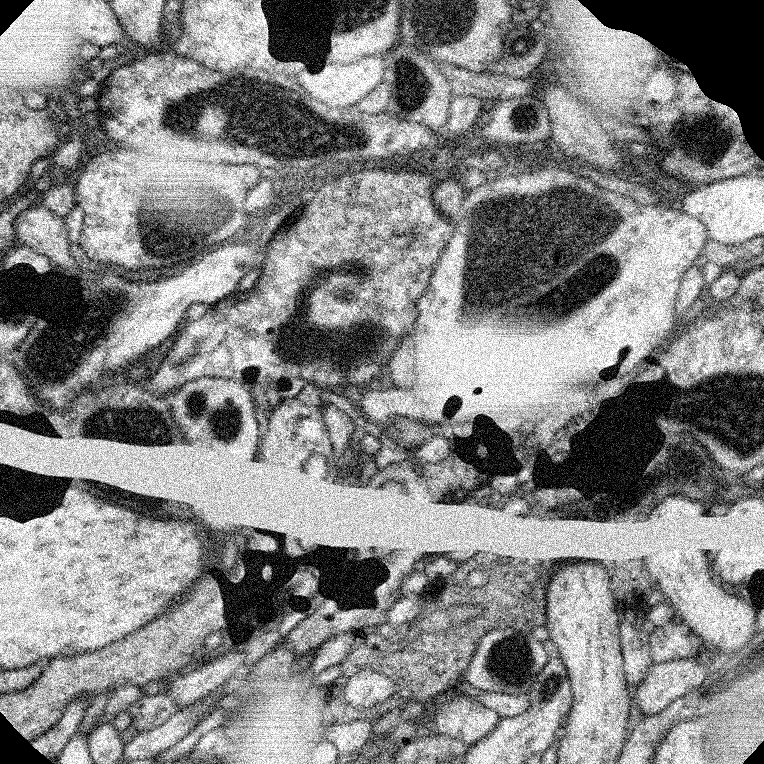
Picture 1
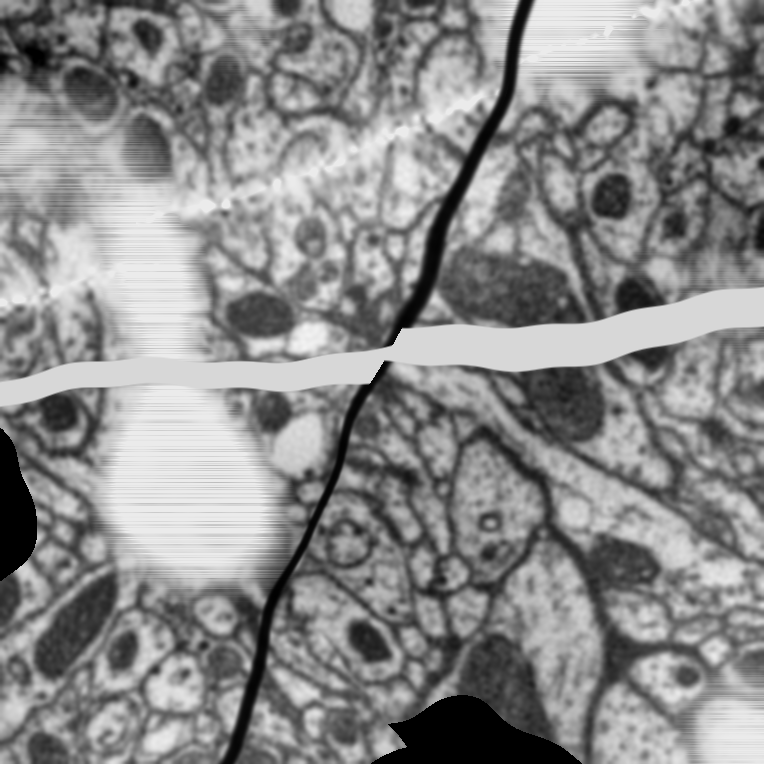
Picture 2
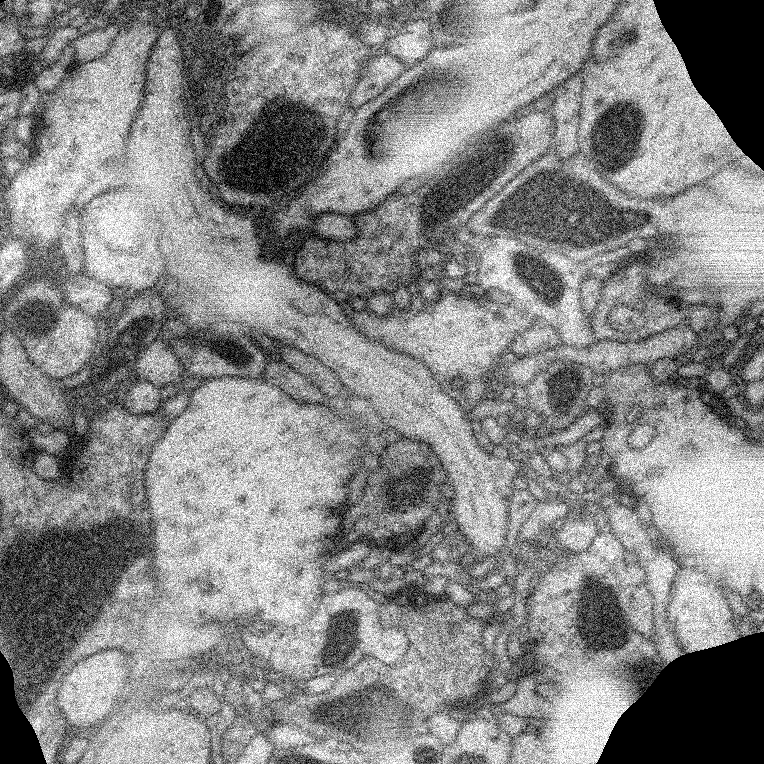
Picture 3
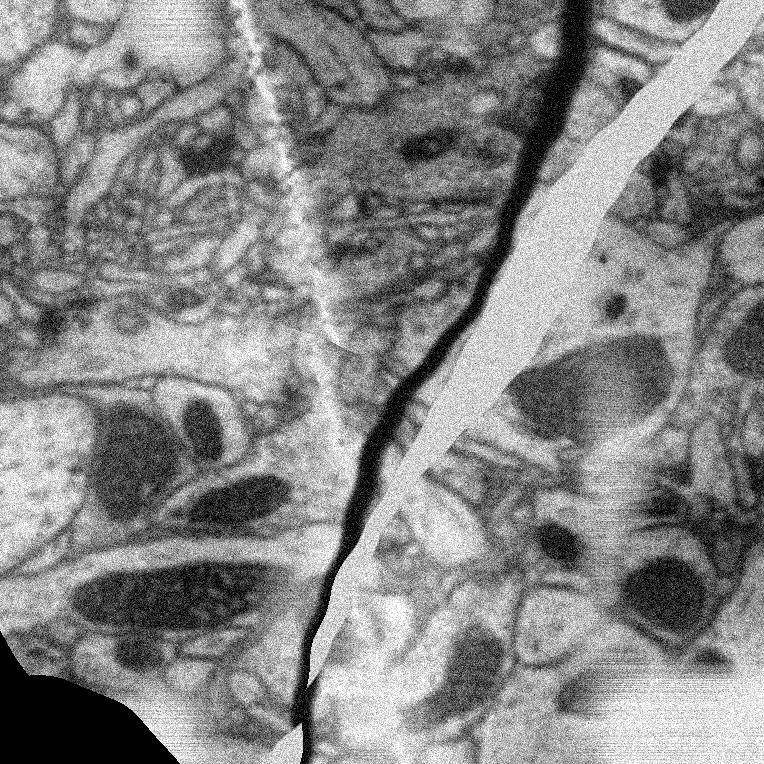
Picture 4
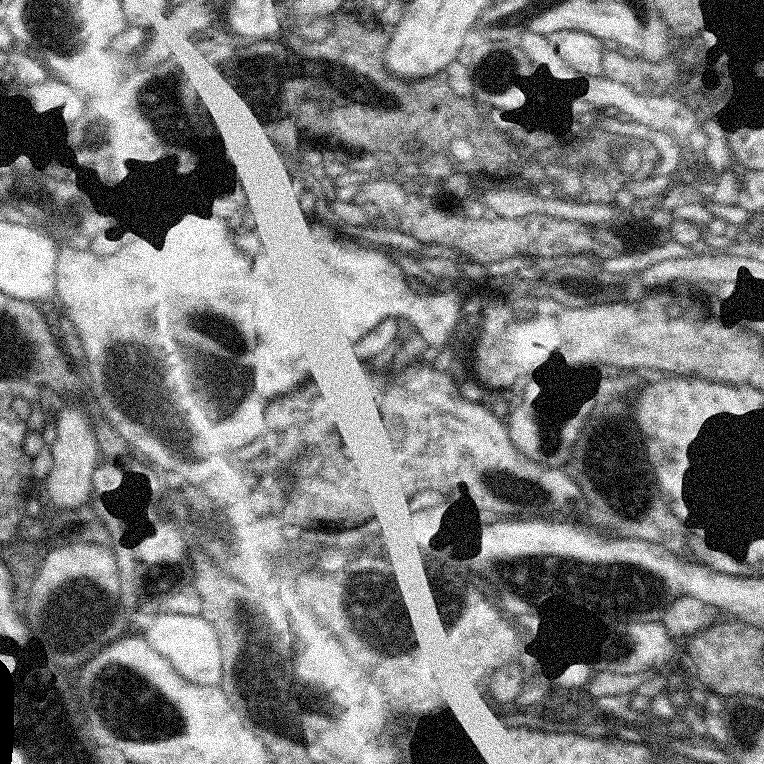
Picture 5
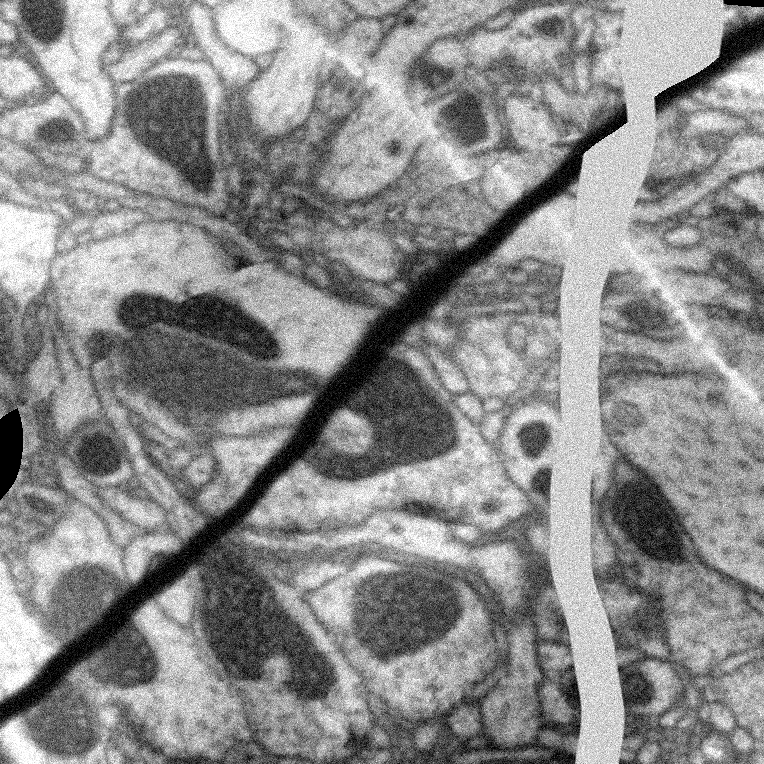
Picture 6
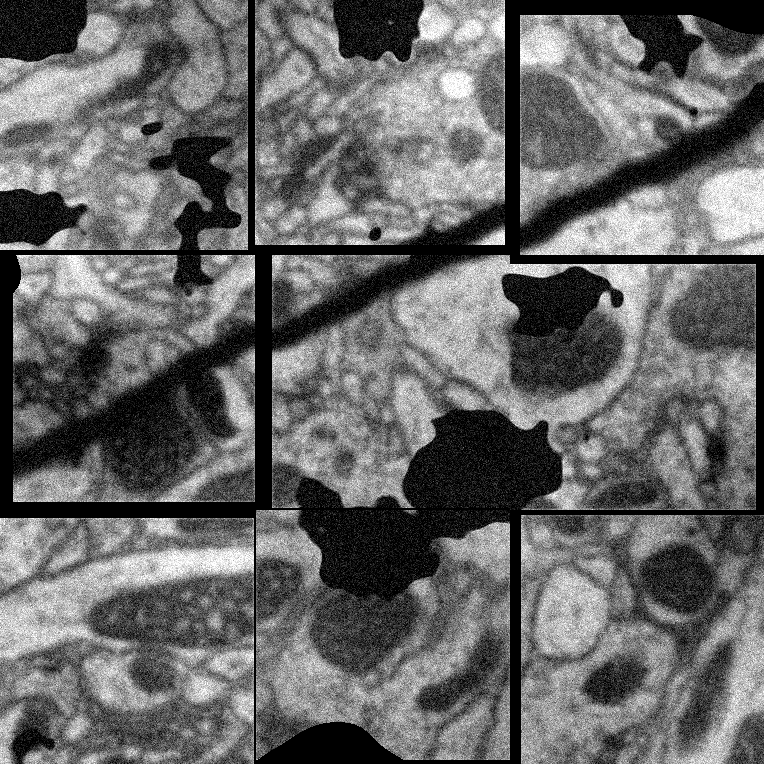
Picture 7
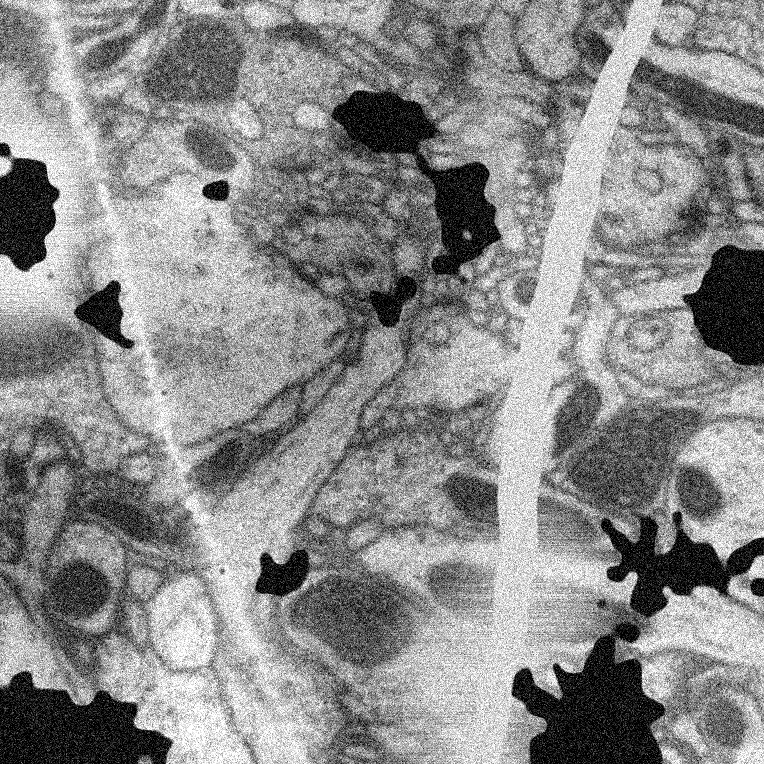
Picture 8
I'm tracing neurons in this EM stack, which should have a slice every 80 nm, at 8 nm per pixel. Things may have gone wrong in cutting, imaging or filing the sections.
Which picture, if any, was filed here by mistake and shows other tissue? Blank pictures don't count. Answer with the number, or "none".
2

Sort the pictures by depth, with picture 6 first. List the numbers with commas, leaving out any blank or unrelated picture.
6, 1, 5, 4, 7, 8, 3

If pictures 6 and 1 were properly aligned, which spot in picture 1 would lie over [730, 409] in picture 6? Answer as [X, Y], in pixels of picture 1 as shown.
[146, 601]

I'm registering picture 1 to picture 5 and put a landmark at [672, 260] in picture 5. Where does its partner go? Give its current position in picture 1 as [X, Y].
[251, 667]

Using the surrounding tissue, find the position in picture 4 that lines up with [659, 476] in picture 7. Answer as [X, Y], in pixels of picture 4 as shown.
[668, 493]

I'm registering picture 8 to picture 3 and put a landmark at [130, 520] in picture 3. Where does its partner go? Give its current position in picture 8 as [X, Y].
[85, 369]

